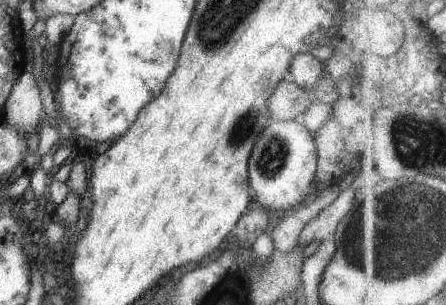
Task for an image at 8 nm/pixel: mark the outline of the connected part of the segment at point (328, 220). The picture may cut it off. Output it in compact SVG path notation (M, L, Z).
M350 180L343 184L343 189L339 196L327 208L324 208L305 224L305 228L299 234L297 240L297 248L303 250L311 242L318 240L322 241L331 236L336 231L337 225L343 216L349 212L353 197L357 191L358 180Z

